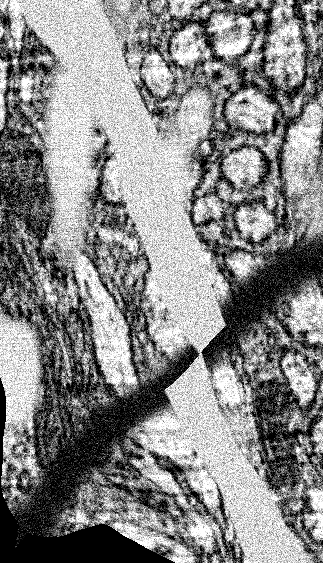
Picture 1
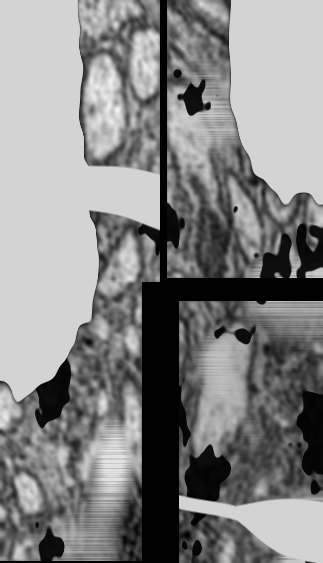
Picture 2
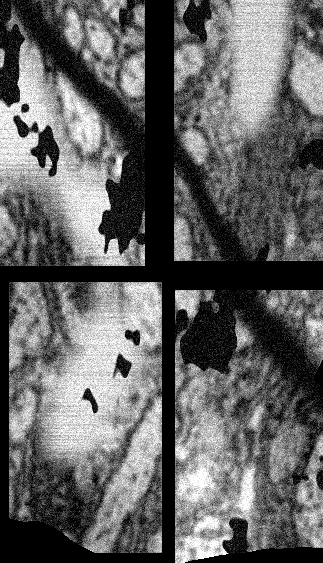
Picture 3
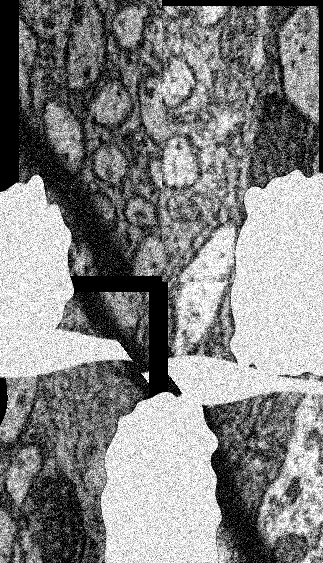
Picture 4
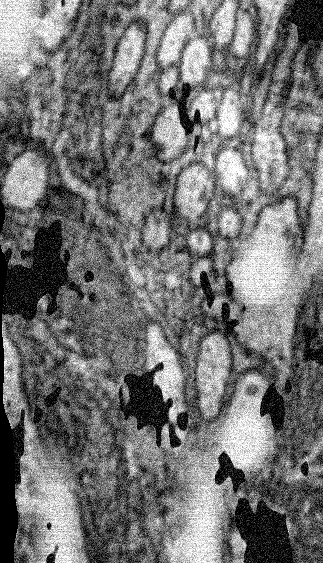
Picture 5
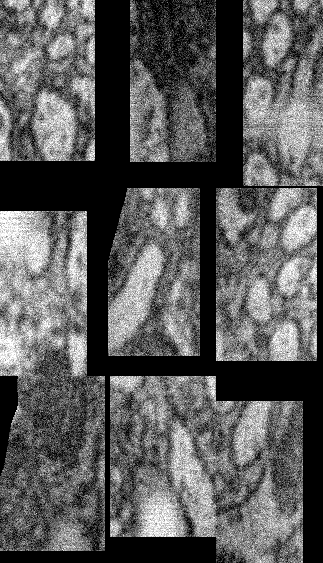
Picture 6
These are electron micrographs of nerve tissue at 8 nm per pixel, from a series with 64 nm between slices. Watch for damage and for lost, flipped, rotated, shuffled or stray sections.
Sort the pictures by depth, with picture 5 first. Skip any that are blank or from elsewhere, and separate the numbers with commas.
5, 3, 2, 6, 1, 4

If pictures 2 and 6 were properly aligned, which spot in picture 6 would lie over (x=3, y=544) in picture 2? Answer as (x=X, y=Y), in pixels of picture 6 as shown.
(x=41, y=49)

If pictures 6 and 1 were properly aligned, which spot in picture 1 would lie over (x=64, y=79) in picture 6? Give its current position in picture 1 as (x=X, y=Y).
(x=213, y=250)

